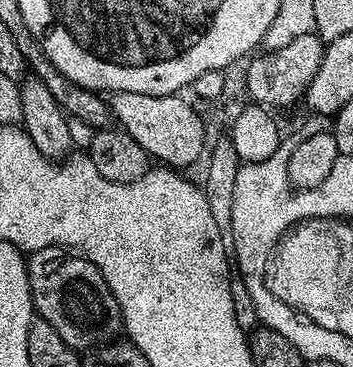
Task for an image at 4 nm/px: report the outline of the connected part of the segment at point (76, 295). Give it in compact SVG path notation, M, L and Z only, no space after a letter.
M42 248L26 256L26 269L30 283L30 297L34 303L34 311L48 326L56 329L56 334L68 342L75 350L89 350L99 344L109 344L123 331L122 311L100 270L92 262L88 262L77 252L61 248Z

